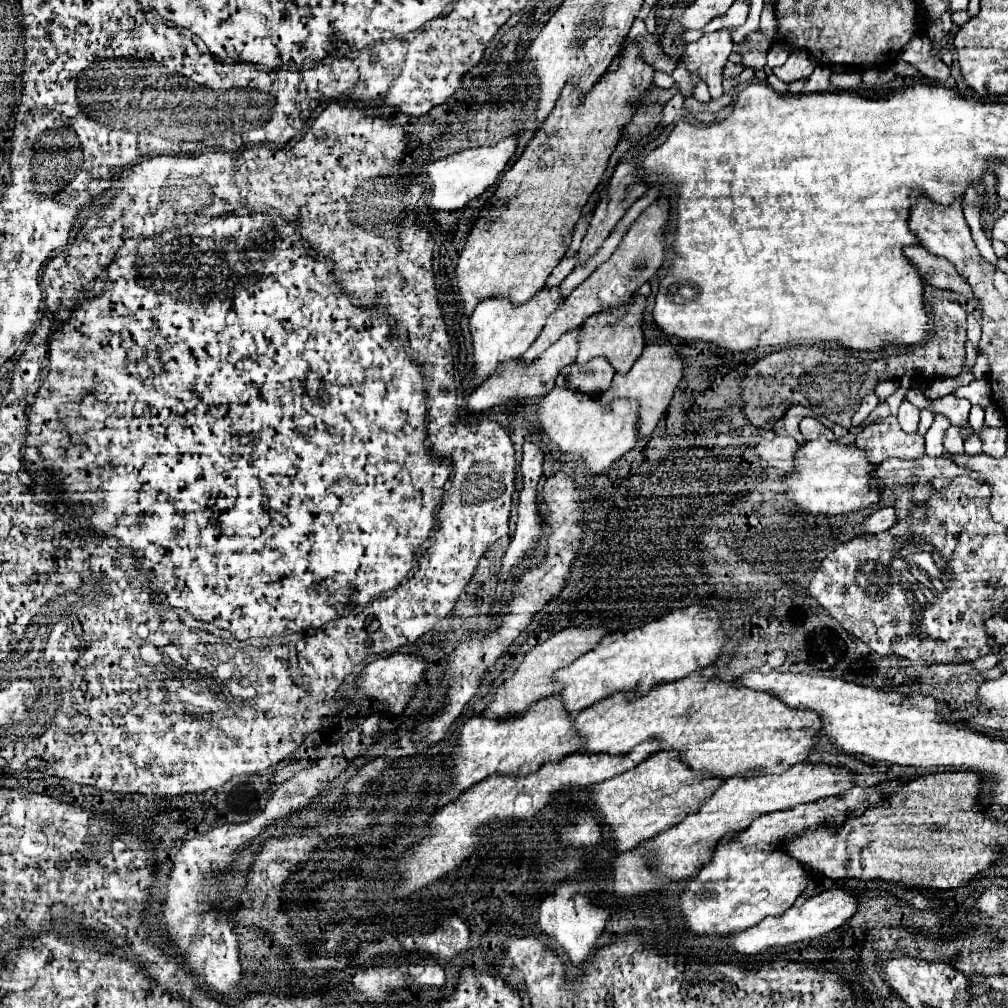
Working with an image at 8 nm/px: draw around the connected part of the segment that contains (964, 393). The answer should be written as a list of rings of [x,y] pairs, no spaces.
[[[971,381],[969,385],[965,387],[959,387],[955,389],[953,393],[955,397],[963,397],[963,399],[969,399],[971,405],[979,405],[983,409],[987,409],[991,403],[993,403],[993,397],[991,397],[991,387],[987,381]]]

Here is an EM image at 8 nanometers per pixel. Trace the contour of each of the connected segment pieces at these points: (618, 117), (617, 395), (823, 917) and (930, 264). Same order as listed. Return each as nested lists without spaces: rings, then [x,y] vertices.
[[[631,45],[621,57],[621,67],[615,73],[605,73],[605,77],[601,77],[587,95],[581,97],[573,85],[563,87],[555,109],[545,119],[541,131],[537,131],[537,137],[529,141],[517,163],[503,173],[503,179],[495,191],[495,199],[501,199],[499,207],[489,209],[487,217],[477,221],[467,237],[465,249],[459,255],[455,275],[467,315],[471,315],[477,303],[483,299],[503,297],[513,305],[523,305],[543,289],[545,279],[561,261],[571,243],[571,233],[583,207],[603,179],[609,157],[621,139],[621,129],[633,113],[633,101],[653,83],[653,73],[655,71],[639,59],[637,45]]]
[[[649,343],[641,357],[635,361],[635,365],[625,373],[619,375],[615,373],[613,377],[613,385],[601,395],[601,405],[611,405],[615,399],[635,399],[639,409],[639,421],[637,421],[637,441],[645,441],[647,437],[651,437],[653,429],[657,427],[659,419],[663,417],[677,383],[683,377],[683,361],[679,359],[677,351],[671,345],[663,345],[663,343]]]
[[[829,889],[823,891],[815,897],[809,897],[803,905],[793,905],[791,909],[787,909],[783,915],[777,917],[767,917],[761,923],[757,923],[755,927],[735,933],[731,935],[731,949],[735,953],[741,955],[759,955],[771,947],[789,947],[793,943],[799,941],[809,941],[809,939],[817,939],[837,927],[841,927],[857,909],[857,901],[855,901],[855,893],[851,893],[849,889]]]
[[[919,245],[903,247],[903,255],[917,267],[917,271],[925,279],[925,283],[939,287],[939,289],[957,291],[957,293],[973,299],[971,287],[965,283],[965,279],[955,271],[955,267],[947,259],[933,257]]]

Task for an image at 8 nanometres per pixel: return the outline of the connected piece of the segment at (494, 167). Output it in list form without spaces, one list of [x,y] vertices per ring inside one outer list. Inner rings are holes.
[[[507,137],[495,145],[489,147],[477,147],[477,149],[467,149],[455,155],[449,155],[445,159],[433,161],[425,165],[427,177],[431,181],[431,203],[429,209],[433,211],[457,211],[465,207],[473,197],[483,193],[487,187],[491,187],[497,179],[497,175],[505,169],[507,161],[513,157],[517,147],[515,137]]]

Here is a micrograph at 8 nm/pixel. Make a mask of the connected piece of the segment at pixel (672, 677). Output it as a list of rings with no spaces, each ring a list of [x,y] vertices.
[[[693,605],[671,611],[653,623],[599,643],[571,665],[555,671],[553,681],[561,685],[557,695],[561,697],[565,711],[575,715],[609,695],[623,693],[625,699],[635,701],[661,683],[671,683],[701,671],[717,659],[723,645],[725,633],[721,629],[719,615],[713,609]]]

